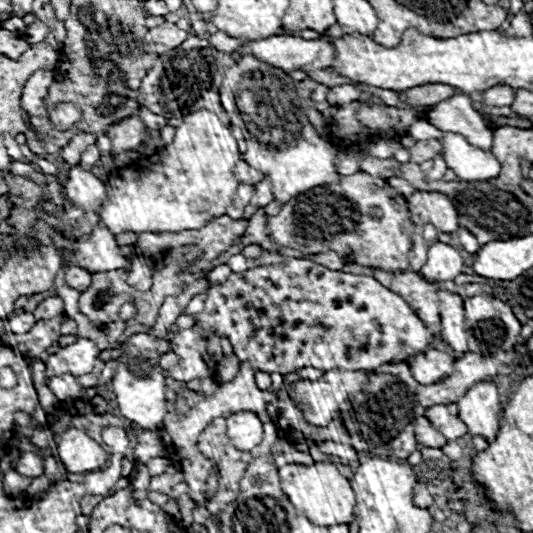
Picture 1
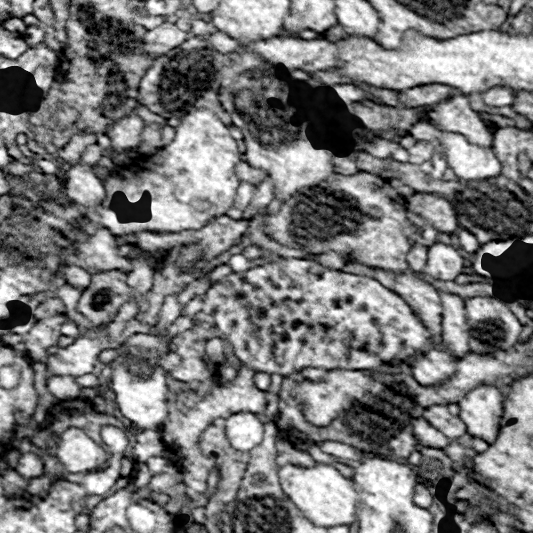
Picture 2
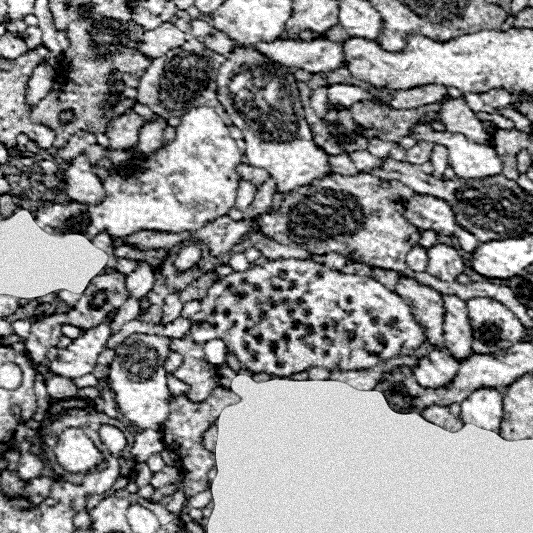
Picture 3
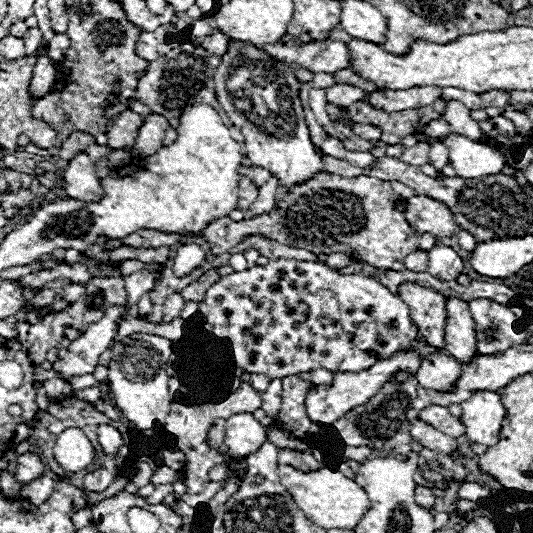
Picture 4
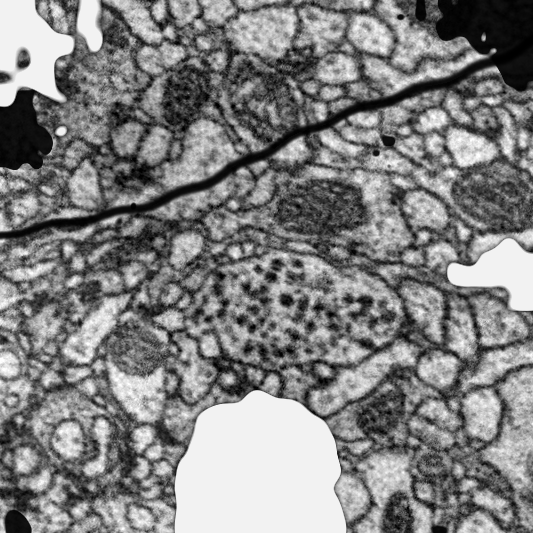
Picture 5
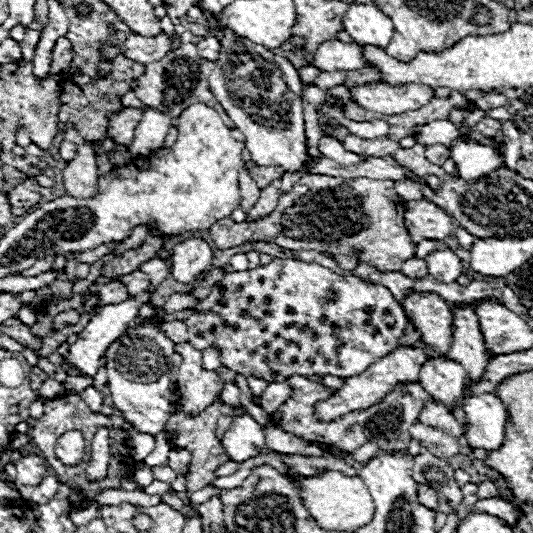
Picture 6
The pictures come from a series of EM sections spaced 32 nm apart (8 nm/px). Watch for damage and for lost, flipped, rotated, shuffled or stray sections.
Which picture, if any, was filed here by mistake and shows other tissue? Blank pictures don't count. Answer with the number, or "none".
none

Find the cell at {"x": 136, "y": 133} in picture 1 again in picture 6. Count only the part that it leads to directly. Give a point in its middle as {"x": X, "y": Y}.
{"x": 121, "y": 127}

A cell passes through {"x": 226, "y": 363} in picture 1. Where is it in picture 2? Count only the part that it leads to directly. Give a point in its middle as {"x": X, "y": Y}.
{"x": 226, "y": 372}

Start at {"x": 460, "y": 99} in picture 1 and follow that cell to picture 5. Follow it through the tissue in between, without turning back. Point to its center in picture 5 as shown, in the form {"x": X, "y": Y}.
{"x": 452, "y": 102}

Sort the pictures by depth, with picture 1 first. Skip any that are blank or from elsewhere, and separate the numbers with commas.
1, 2, 3, 4, 5, 6

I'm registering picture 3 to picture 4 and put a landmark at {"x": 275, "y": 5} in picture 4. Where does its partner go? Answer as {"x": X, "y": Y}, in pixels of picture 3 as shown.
{"x": 275, "y": 5}

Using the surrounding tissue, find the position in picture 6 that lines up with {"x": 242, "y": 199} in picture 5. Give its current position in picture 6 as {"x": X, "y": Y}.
{"x": 246, "y": 209}

